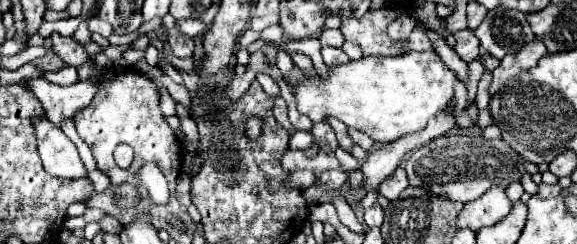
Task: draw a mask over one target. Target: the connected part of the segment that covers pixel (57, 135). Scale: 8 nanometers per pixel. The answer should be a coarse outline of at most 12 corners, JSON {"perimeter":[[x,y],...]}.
{"perimeter":[[34,120],[48,174],[86,176],[76,146],[58,126]]}

